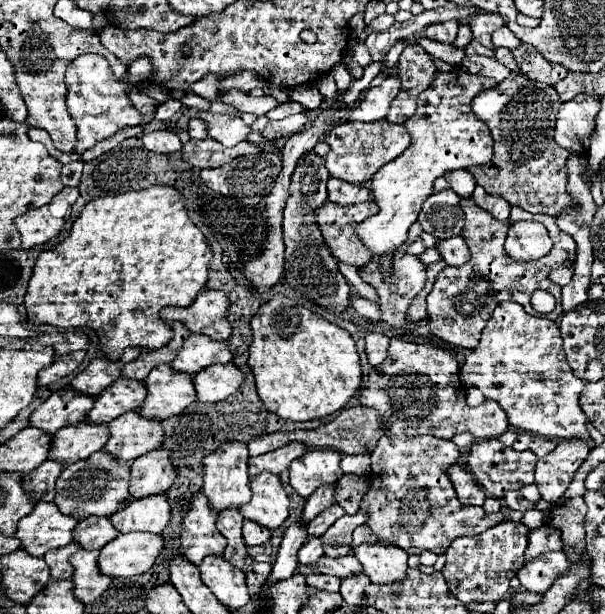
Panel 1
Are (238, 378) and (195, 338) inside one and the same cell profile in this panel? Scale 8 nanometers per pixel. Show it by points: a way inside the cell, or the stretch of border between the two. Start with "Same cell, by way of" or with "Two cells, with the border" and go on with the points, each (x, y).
Two cells, with the border (193, 376), (196, 373), (202, 371), (202, 369), (208, 368), (210, 365), (227, 365), (232, 362)

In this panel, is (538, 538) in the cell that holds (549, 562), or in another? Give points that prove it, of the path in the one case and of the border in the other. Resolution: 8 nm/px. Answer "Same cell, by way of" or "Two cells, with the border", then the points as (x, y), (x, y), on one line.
Two cells, with the border (525, 563), (533, 561), (535, 558), (542, 556), (545, 552), (554, 552), (562, 550)

